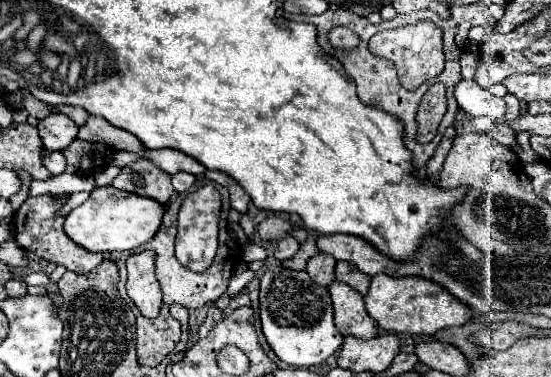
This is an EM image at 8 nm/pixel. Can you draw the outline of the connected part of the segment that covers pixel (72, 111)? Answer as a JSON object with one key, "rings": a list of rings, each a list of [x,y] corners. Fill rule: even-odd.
{"rings":[[[49,106],[51,108],[51,112],[61,112],[61,114],[65,114],[65,116],[69,116],[75,124],[79,124],[81,126],[81,122],[85,122],[85,118],[89,116],[87,114],[87,110],[81,110],[81,108],[77,108],[77,106]]]}

